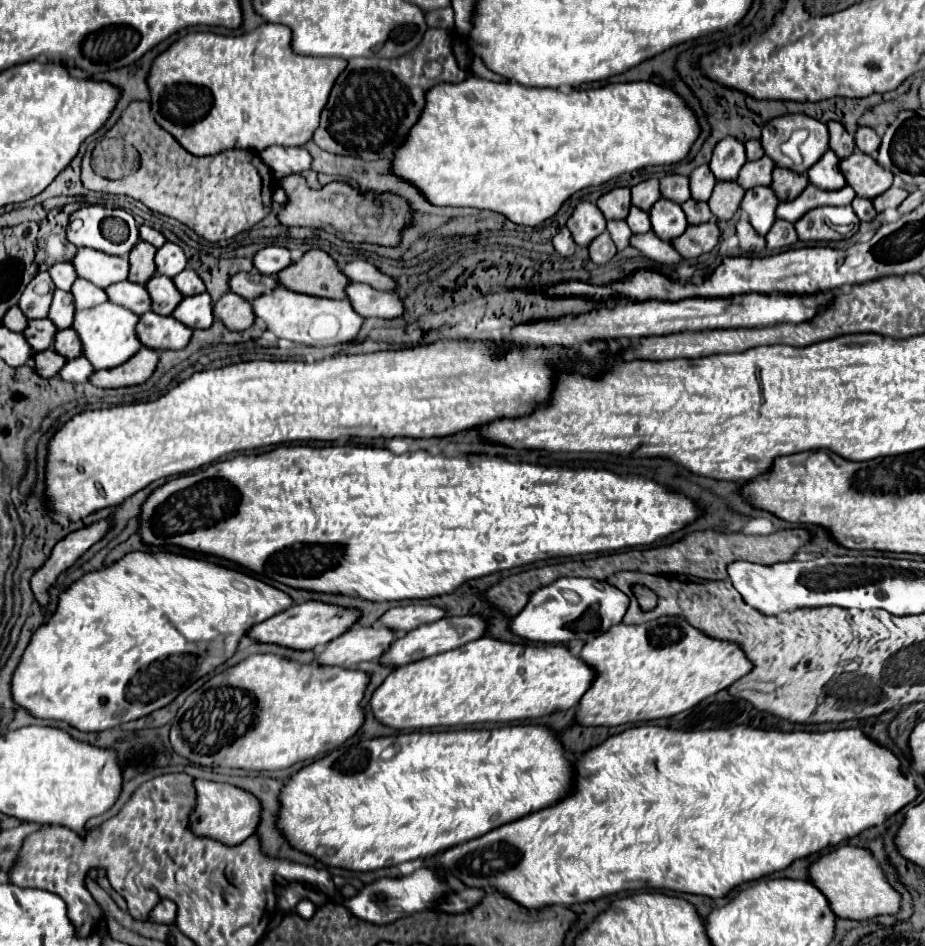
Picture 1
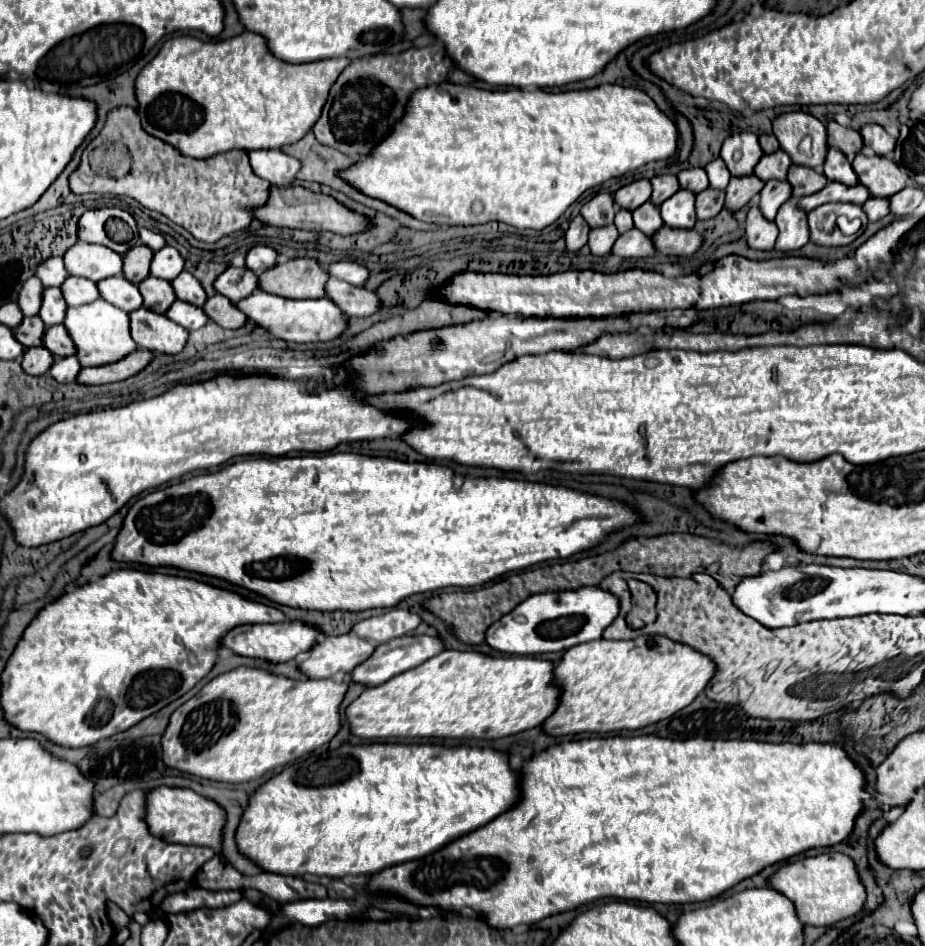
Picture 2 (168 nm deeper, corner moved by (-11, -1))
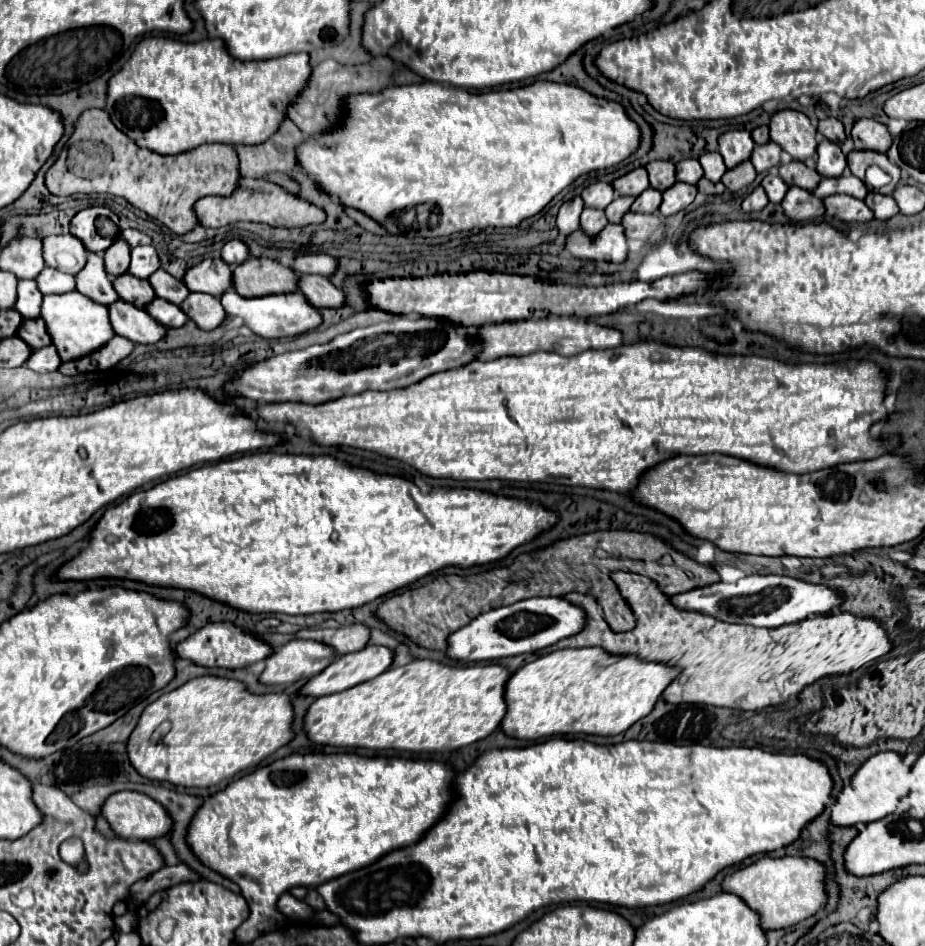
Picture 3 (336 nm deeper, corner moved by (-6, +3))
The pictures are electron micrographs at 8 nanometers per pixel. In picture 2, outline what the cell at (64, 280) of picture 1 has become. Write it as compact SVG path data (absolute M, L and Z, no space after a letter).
M61 256L47 258L43 264L39 264L39 268L35 270L35 276L45 286L59 286L59 284L63 284L63 280L67 278L67 270L63 266L63 258Z

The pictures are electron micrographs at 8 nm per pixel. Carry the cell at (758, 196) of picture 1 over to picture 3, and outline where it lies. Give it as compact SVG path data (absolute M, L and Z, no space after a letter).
M770 172L770 174L764 176L764 180L762 180L762 188L766 190L768 200L770 200L772 204L780 204L782 198L786 196L786 192L788 192L788 186L784 184L784 180L782 180L776 172Z

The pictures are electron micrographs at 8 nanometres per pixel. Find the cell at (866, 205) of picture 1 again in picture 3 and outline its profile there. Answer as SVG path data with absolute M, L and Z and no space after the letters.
M870 192L864 202L874 212L874 218L876 220L888 220L894 214L898 214L898 206L896 206L896 202L894 202L892 196L884 196L884 194Z

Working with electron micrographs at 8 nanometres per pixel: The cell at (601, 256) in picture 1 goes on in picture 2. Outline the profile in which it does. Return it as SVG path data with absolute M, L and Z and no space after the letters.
M611 224L611 226L603 226L603 228L593 228L589 232L589 248L591 248L591 254L595 256L605 256L611 252L611 246L613 242L617 240L619 232L617 228Z

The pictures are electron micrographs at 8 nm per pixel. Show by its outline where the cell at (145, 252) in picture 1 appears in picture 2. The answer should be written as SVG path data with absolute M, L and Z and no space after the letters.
M143 244L131 248L131 252L127 252L127 256L123 256L123 276L131 284L139 284L143 278L149 276L151 258L153 258L151 248L147 248Z

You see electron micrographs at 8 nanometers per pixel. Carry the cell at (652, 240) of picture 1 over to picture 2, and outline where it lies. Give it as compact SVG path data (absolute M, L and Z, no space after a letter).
M631 228L629 232L623 232L619 240L615 240L611 254L619 258L645 258L649 254L655 254L655 248L649 236L645 236L637 228Z

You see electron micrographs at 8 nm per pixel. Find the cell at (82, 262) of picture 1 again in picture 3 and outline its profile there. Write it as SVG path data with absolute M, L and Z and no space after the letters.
M72 234L48 236L48 240L44 242L46 264L60 272L78 274L86 266L86 258L88 258L86 246Z

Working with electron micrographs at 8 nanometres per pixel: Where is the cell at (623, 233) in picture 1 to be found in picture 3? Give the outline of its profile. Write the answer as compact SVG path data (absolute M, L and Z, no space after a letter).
M616 196L608 206L606 206L606 218L610 224L620 224L622 222L622 216L630 210L634 198L630 196Z

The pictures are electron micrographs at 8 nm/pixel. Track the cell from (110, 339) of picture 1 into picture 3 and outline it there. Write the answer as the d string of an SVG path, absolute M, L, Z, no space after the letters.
M68 292L68 294L60 294L60 296L44 296L40 318L46 322L46 328L52 336L52 344L58 348L58 354L64 362L76 360L90 352L96 352L98 348L106 346L116 336L112 330L112 324L110 324L108 306L96 304L94 300L86 298L80 292Z

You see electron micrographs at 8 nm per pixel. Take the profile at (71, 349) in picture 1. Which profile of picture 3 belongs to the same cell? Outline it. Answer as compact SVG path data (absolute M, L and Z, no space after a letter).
M40 318L24 320L24 322L22 322L22 328L18 330L18 336L20 336L26 344L30 344L34 350L46 348L46 346L52 344L50 334L46 332L46 324L44 324Z

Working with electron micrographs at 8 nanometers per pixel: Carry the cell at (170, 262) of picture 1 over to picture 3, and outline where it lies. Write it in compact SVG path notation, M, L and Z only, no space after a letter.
M136 246L132 248L130 274L138 278L150 278L160 268L160 258L154 246Z

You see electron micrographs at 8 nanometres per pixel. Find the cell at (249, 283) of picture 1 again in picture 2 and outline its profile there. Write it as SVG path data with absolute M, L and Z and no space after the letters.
M229 266L223 274L219 274L213 282L213 288L229 298L231 302L239 302L241 298L249 296L253 290L257 290L257 276L243 266Z

